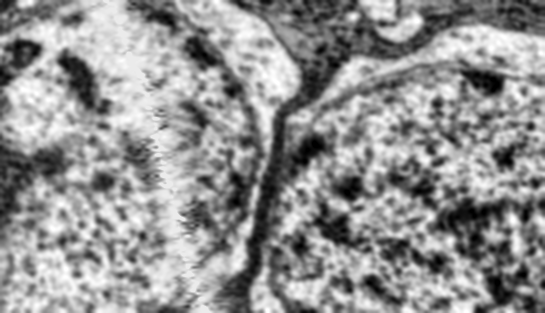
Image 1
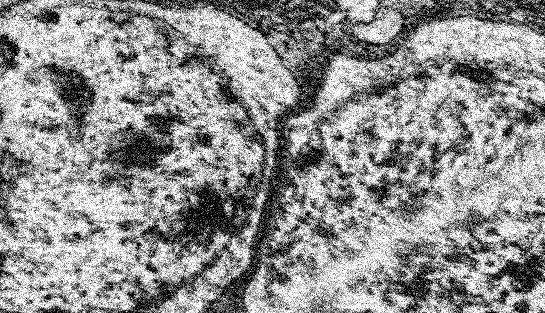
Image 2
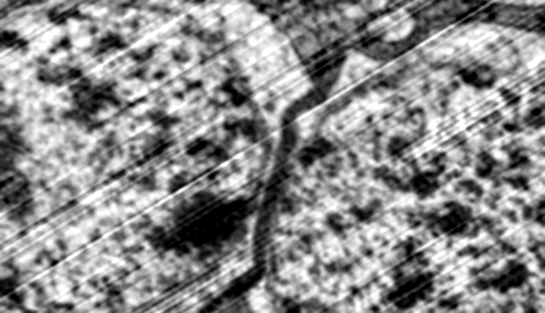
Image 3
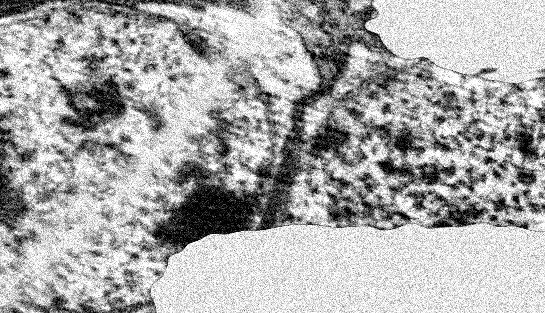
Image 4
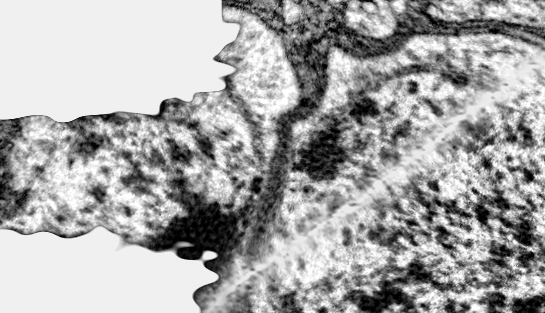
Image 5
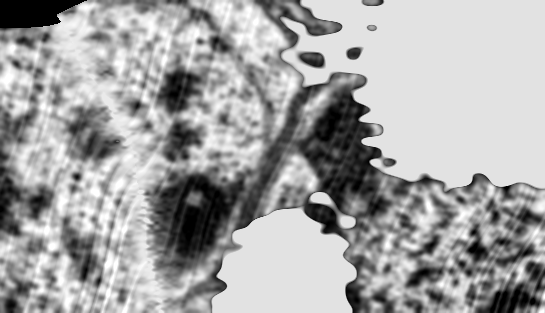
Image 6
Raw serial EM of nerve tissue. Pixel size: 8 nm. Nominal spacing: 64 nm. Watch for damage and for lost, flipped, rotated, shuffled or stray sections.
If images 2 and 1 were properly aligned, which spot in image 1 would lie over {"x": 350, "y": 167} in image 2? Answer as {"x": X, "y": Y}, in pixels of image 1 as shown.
{"x": 355, "y": 153}

